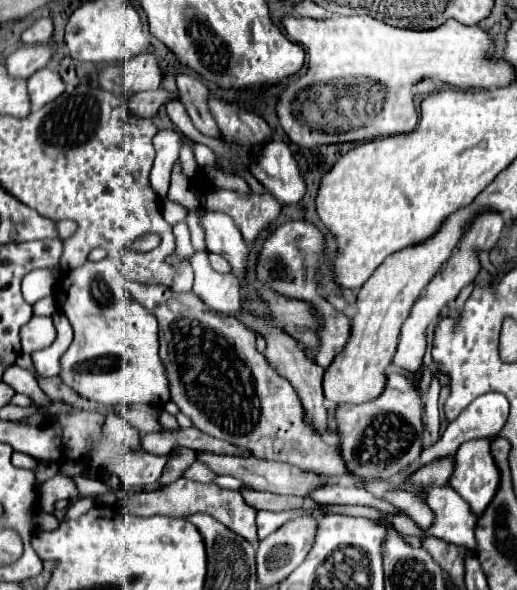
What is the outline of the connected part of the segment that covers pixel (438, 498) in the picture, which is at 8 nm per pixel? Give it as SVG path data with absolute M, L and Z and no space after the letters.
M427 485L423 487L423 491L427 491L427 505L431 507L431 511L435 511L435 523L431 523L431 527L423 529L421 535L403 535L403 539L407 539L407 543L411 543L411 547L421 547L423 539L427 537L437 537L445 543L453 543L465 549L475 549L475 523L477 517L471 513L469 505L459 499L459 495L455 495L455 491L447 485L439 487L439 485Z

